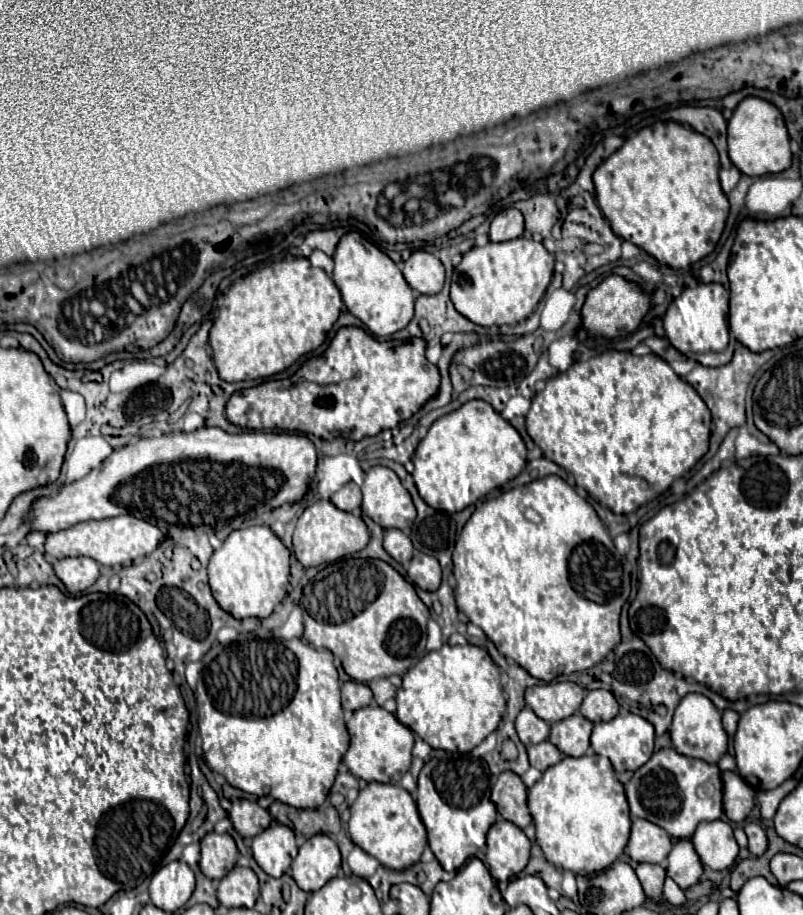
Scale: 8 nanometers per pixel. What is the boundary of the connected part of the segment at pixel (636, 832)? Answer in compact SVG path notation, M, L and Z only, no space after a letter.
M635 819L631 825L631 839L627 843L627 855L635 863L663 863L673 847L665 829L645 819Z

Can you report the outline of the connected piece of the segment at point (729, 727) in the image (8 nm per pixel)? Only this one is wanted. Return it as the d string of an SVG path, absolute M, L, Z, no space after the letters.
M731 709L723 711L723 729L729 737L733 737L733 733L737 731L737 721L739 721L739 715L735 711L731 711Z

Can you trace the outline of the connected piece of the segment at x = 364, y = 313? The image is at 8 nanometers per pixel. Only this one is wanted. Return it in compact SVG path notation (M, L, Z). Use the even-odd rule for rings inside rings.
M351 231L341 237L333 261L333 281L341 291L345 307L349 309L349 313L359 317L371 333L385 337L409 325L409 321L413 319L415 303L413 289L409 289L399 267L383 251L379 251L373 243L363 239L357 231Z

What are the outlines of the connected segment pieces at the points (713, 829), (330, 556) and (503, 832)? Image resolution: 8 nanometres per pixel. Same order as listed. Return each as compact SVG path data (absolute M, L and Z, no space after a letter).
M721 819L711 823L701 823L695 829L691 843L697 855L701 857L701 863L713 871L731 867L739 853L731 825Z
M321 499L309 505L297 521L293 533L293 553L303 567L313 567L321 563L331 563L345 555L365 549L369 543L369 529L361 517L337 509L331 501Z
M497 819L487 833L485 863L491 871L491 877L503 883L519 875L529 861L529 849L531 841L517 825Z

